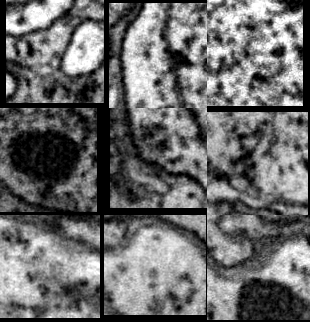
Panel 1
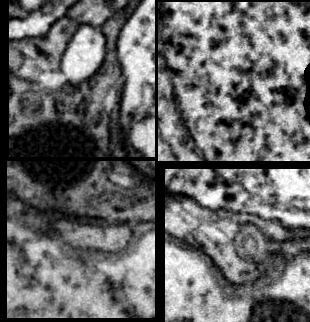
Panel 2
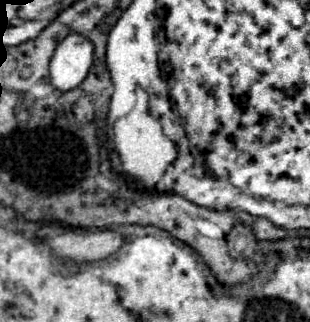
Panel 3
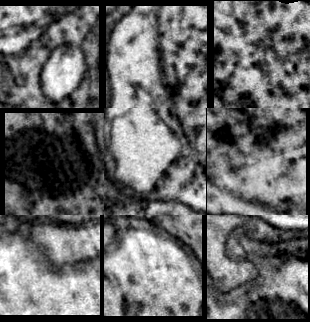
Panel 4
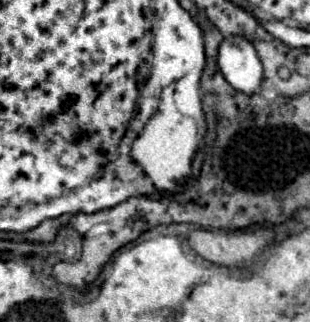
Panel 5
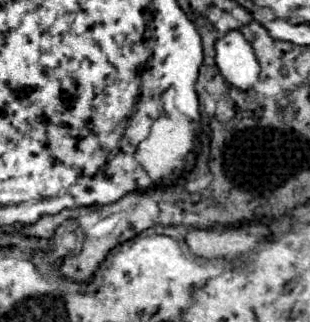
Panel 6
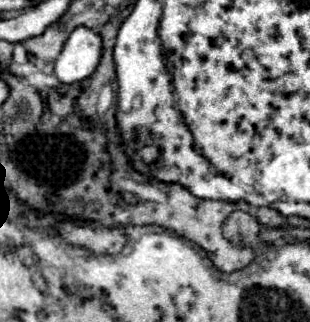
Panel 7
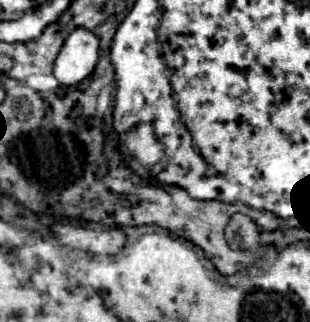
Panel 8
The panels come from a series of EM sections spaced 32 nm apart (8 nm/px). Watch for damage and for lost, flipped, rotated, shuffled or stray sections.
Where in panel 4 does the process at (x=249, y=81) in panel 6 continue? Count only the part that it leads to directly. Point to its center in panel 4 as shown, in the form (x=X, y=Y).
(x=66, y=67)

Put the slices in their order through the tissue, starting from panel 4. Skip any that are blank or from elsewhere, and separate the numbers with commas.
4, 5, 3, 6, 2, 8, 7, 1

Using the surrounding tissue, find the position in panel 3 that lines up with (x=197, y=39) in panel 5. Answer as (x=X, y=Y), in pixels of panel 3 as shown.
(x=112, y=39)

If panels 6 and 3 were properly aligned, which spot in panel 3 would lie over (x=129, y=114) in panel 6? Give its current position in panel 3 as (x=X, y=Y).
(x=180, y=114)

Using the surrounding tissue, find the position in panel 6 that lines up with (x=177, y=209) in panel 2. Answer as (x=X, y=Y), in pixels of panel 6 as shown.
(x=141, y=202)

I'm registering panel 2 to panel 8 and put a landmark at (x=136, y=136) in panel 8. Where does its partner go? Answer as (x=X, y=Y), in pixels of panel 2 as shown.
(x=145, y=132)

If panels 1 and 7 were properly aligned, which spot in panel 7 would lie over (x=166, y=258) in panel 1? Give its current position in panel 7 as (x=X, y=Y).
(x=168, y=266)

